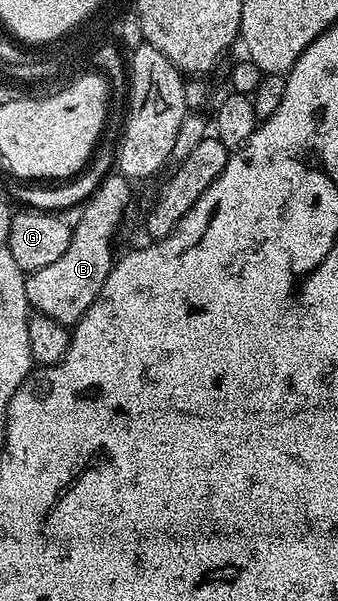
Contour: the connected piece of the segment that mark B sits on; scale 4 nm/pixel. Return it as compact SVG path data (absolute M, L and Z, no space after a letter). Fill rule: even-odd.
M110 173L98 185L98 189L88 196L83 204L84 212L80 215L80 220L72 227L70 245L66 245L66 253L58 257L58 261L53 261L51 265L46 265L46 269L38 269L31 272L24 280L28 306L33 312L50 317L63 327L71 328L94 305L94 301L102 293L102 285L106 285L106 277L110 273L114 262L112 255L112 242L116 239L116 230L120 227L120 222L124 219L124 214L128 211L128 206L132 203L133 184L119 173Z

